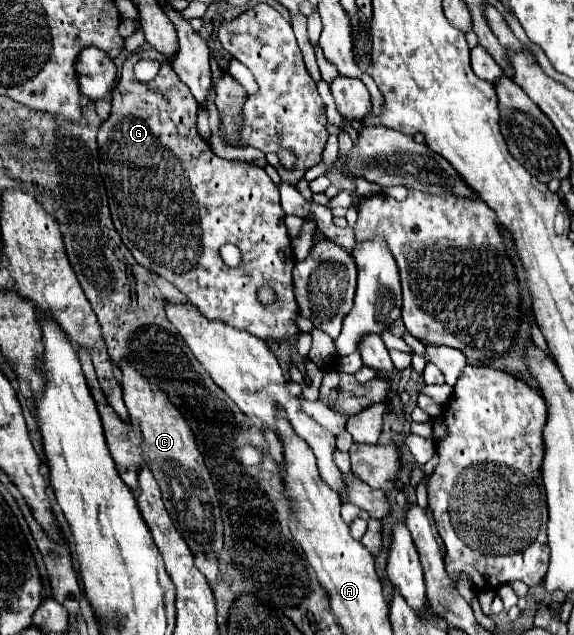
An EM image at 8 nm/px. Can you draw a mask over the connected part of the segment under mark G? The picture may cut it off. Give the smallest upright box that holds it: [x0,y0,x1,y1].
[97,49,299,339]

